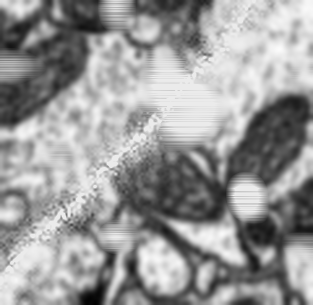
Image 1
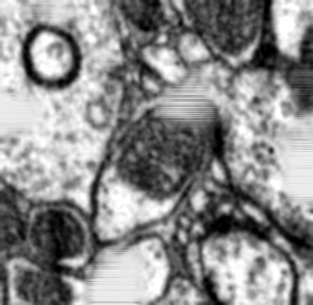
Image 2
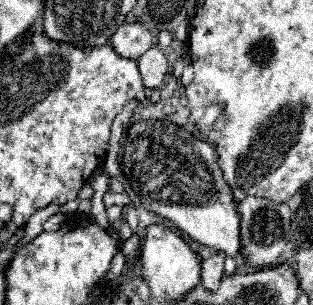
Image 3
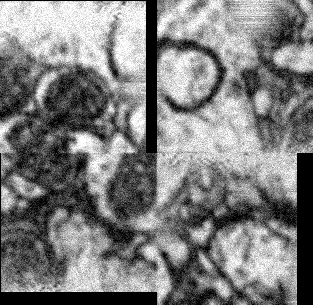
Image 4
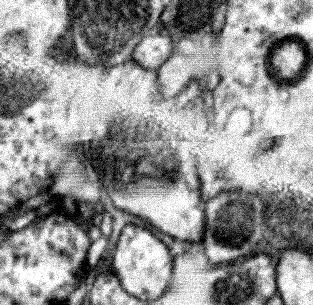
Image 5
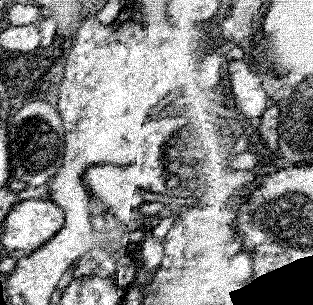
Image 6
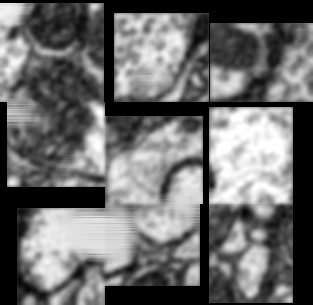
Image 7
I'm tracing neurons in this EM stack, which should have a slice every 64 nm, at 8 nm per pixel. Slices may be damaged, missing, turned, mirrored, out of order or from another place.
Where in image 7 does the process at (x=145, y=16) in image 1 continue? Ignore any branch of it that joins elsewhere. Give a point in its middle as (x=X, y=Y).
(x=236, y=241)

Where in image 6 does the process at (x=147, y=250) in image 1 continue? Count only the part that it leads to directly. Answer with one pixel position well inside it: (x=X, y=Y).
(x=29, y=226)

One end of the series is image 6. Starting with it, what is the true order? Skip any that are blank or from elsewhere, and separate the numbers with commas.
6, 4, 7, 2, 5, 3, 1

